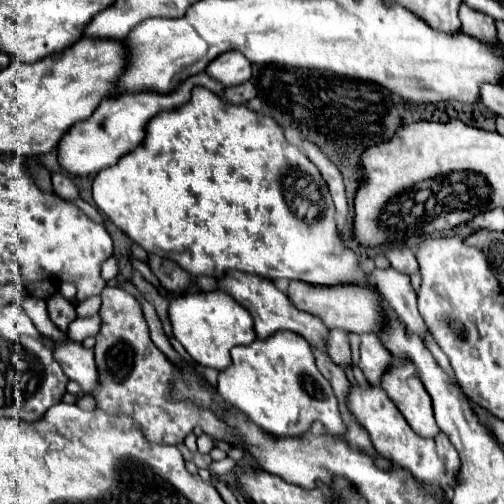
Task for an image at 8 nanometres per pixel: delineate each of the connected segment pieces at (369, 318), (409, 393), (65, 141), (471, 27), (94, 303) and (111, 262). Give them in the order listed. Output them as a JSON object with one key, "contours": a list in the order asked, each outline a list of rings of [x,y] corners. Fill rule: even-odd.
{"contours":[[[[292,280],[286,290],[290,302],[302,310],[308,312],[324,322],[326,328],[340,328],[354,334],[364,332],[376,332],[382,322],[382,306],[378,300],[378,294],[372,288],[360,288],[360,286],[332,286],[332,288],[314,288],[304,282]]],[[[396,360],[392,372],[384,376],[382,388],[386,390],[390,400],[396,404],[396,408],[402,412],[402,416],[408,420],[410,428],[416,434],[424,438],[436,438],[440,428],[434,420],[430,396],[424,390],[422,382],[416,380],[412,370],[412,364],[402,364]]],[[[206,72],[196,74],[188,80],[184,80],[184,84],[180,84],[176,90],[168,92],[168,94],[160,94],[160,92],[124,92],[124,96],[112,96],[112,98],[104,98],[100,102],[100,106],[94,110],[94,114],[84,120],[74,124],[60,140],[58,144],[58,160],[60,166],[76,176],[88,176],[98,174],[100,170],[114,166],[120,156],[132,152],[132,148],[136,148],[144,136],[146,136],[146,124],[160,112],[164,110],[174,110],[182,104],[186,104],[190,100],[192,88],[194,86],[204,86],[214,94],[222,94],[224,86],[218,80],[212,80]]],[[[464,2],[460,4],[460,22],[462,22],[462,30],[470,36],[476,36],[484,42],[494,42],[496,40],[496,26],[492,16],[476,12],[472,8],[468,8]]],[[[90,296],[88,300],[82,300],[78,306],[78,316],[92,316],[100,310],[100,296]]],[[[108,258],[100,268],[102,268],[100,274],[102,274],[102,278],[106,280],[106,282],[114,280],[116,274],[118,274],[118,262],[116,262],[116,258]]]]}

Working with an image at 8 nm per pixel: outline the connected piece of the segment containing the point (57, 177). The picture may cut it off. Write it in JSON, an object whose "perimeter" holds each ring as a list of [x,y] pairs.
{"perimeter":[[[56,172],[56,174],[52,174],[52,184],[54,184],[54,192],[56,192],[60,198],[66,198],[66,200],[78,198],[78,190],[76,190],[74,182],[72,182],[68,176]]]}

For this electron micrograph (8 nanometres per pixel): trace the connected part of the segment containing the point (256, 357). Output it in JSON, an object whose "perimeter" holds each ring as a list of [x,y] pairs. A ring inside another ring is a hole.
{"perimeter":[[[282,330],[264,340],[254,340],[252,344],[246,346],[234,346],[232,364],[218,374],[218,394],[222,394],[252,422],[256,422],[260,428],[264,428],[274,436],[300,436],[312,426],[312,422],[322,422],[328,428],[328,432],[336,436],[342,436],[342,432],[346,430],[332,386],[318,372],[310,344],[296,332]]]}

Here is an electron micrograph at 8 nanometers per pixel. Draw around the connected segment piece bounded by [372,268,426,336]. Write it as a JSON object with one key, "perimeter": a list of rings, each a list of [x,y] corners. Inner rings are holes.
{"perimeter":[[[376,268],[376,270],[372,270],[372,278],[374,278],[380,294],[390,302],[390,306],[396,310],[400,320],[406,324],[408,332],[424,336],[426,326],[418,312],[416,292],[412,290],[410,276],[396,272],[394,268],[386,268],[386,270]]]}

